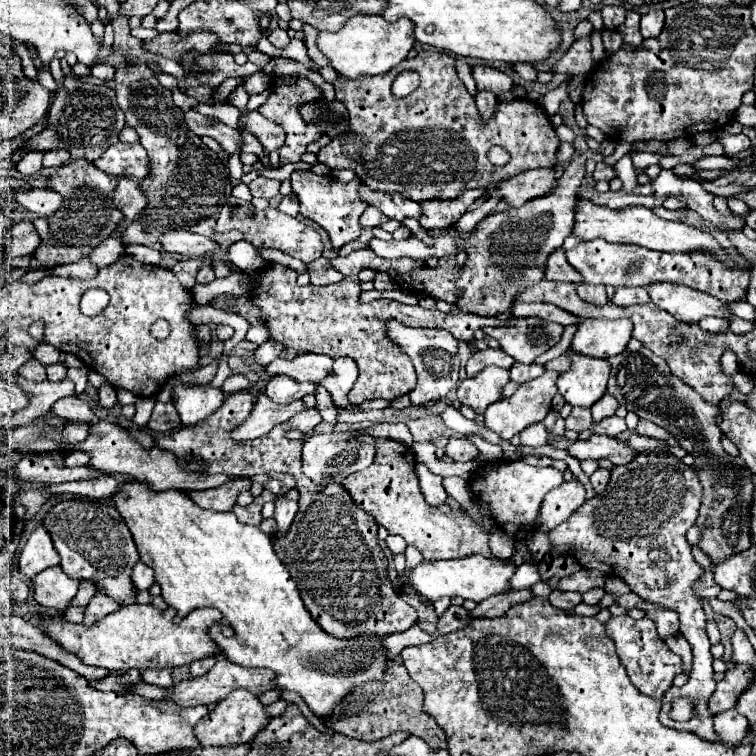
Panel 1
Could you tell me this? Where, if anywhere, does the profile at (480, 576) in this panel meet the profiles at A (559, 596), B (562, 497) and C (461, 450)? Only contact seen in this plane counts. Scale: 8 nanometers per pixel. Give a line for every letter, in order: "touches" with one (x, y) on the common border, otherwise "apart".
A: apart
B: apart
C: apart

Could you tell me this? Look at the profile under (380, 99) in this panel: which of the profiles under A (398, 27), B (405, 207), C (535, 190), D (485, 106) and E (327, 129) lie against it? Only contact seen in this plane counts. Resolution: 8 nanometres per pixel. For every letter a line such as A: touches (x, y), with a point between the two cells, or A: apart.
A: touches (372, 75)
B: touches (390, 192)
C: touches (525, 171)
D: touches (477, 109)
E: touches (348, 115)

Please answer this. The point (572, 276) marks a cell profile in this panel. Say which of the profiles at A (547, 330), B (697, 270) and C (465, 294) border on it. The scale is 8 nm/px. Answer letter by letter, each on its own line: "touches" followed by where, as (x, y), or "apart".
A: apart
B: touches (573, 267)
C: touches (546, 259)

